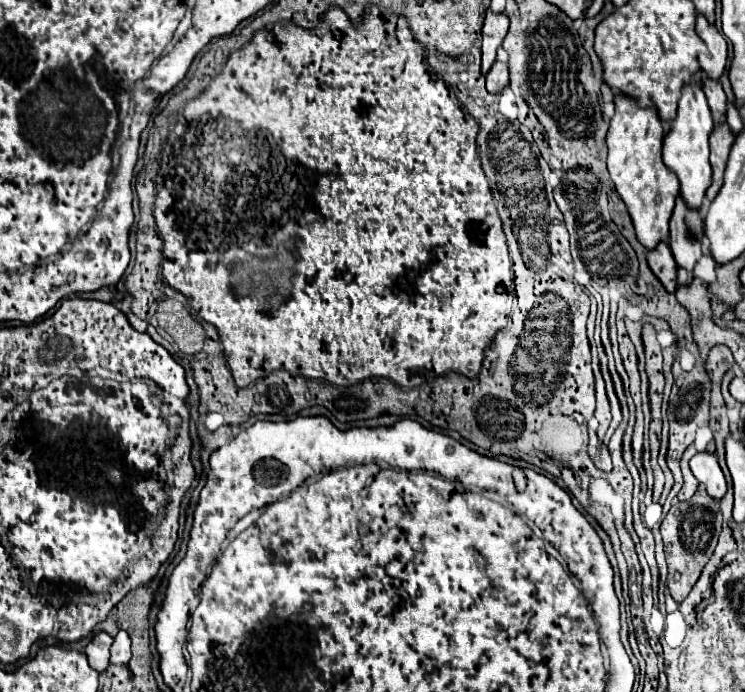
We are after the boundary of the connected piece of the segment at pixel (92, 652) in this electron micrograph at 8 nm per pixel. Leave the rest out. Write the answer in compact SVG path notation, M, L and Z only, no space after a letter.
M99 631L93 635L93 639L89 641L89 645L85 647L85 655L89 659L89 665L93 669L97 669L99 673L107 669L109 665L109 647L113 643L113 637L107 635L105 631Z

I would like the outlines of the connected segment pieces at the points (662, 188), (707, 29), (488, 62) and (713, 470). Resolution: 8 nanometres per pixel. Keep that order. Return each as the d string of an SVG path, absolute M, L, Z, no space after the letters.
M615 95L615 115L607 131L607 167L619 197L627 205L637 241L649 251L669 239L669 219L679 197L679 179L661 159L663 137L665 129L653 107L643 109L631 97Z
M697 15L697 35L707 43L707 51L699 55L701 71L707 73L709 79L719 79L721 73L725 71L727 63L727 41L725 37L717 31L715 25L707 23L703 15Z
M487 9L483 31L481 31L481 35L483 35L483 65L481 67L483 67L485 75L491 69L491 65L495 63L495 51L503 43L507 29L509 29L507 15Z
M697 453L691 461L689 461L691 473L695 475L695 479L705 487L705 491L715 499L723 499L727 493L727 483L725 483L725 475L717 463L715 453Z

